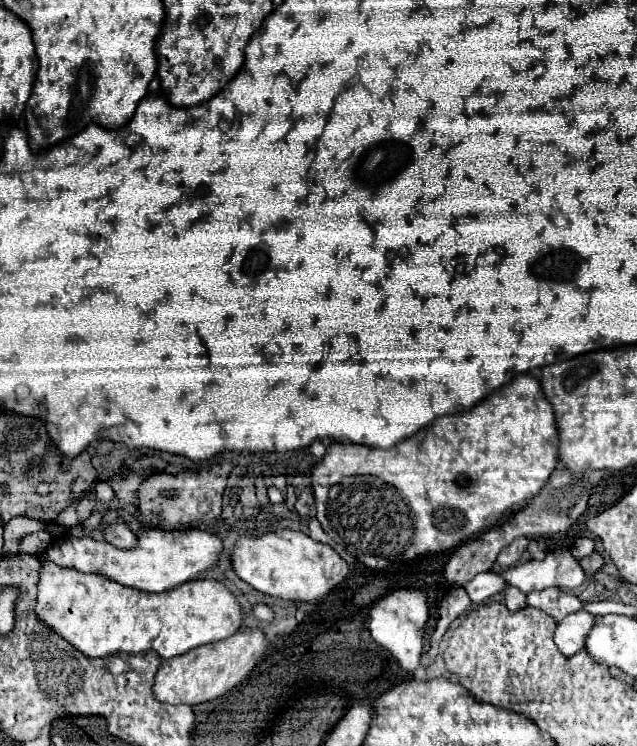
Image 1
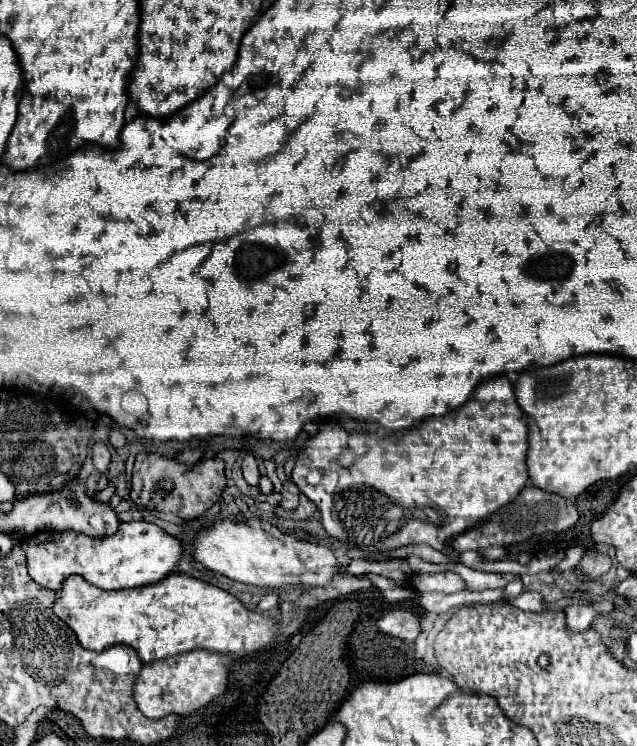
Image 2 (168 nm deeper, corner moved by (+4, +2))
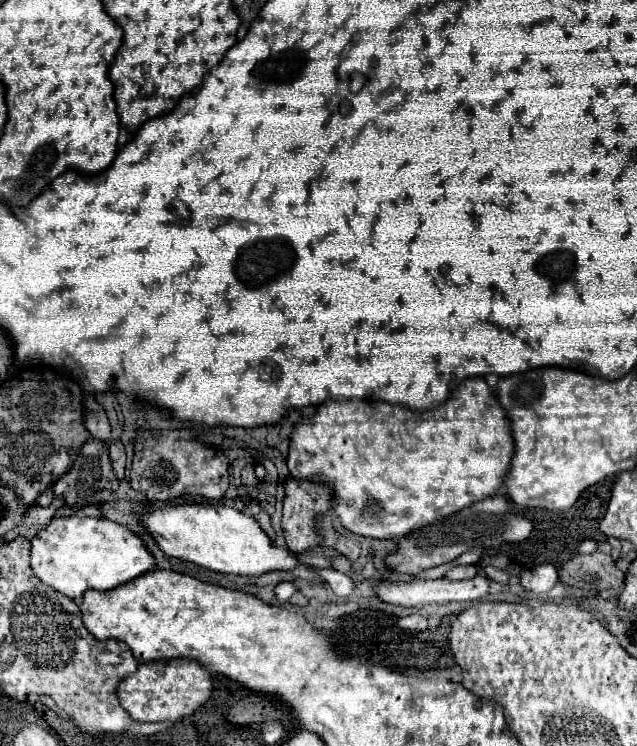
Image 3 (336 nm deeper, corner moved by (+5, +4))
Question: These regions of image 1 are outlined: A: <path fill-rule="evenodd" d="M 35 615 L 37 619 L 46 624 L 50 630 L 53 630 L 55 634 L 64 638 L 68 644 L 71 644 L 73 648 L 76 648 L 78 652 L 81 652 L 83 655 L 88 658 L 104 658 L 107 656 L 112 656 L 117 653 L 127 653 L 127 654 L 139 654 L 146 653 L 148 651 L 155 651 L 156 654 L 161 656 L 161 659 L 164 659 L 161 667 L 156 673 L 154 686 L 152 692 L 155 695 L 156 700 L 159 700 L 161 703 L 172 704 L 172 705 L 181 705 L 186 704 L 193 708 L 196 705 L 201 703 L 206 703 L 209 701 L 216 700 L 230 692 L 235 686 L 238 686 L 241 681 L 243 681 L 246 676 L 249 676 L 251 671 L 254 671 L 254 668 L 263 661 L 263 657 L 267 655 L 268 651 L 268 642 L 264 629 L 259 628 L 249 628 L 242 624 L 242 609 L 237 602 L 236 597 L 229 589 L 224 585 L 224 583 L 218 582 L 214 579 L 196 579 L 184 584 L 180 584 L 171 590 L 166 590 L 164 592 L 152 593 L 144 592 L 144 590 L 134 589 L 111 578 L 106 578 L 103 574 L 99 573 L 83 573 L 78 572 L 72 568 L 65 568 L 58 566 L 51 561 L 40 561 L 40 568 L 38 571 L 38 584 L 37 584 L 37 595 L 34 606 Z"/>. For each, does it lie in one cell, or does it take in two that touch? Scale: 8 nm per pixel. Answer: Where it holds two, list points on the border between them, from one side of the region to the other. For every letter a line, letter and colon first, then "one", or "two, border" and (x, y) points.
A: two, border (242, 624), (227, 637), (216, 642), (198, 645), (184, 653), (164, 660)

